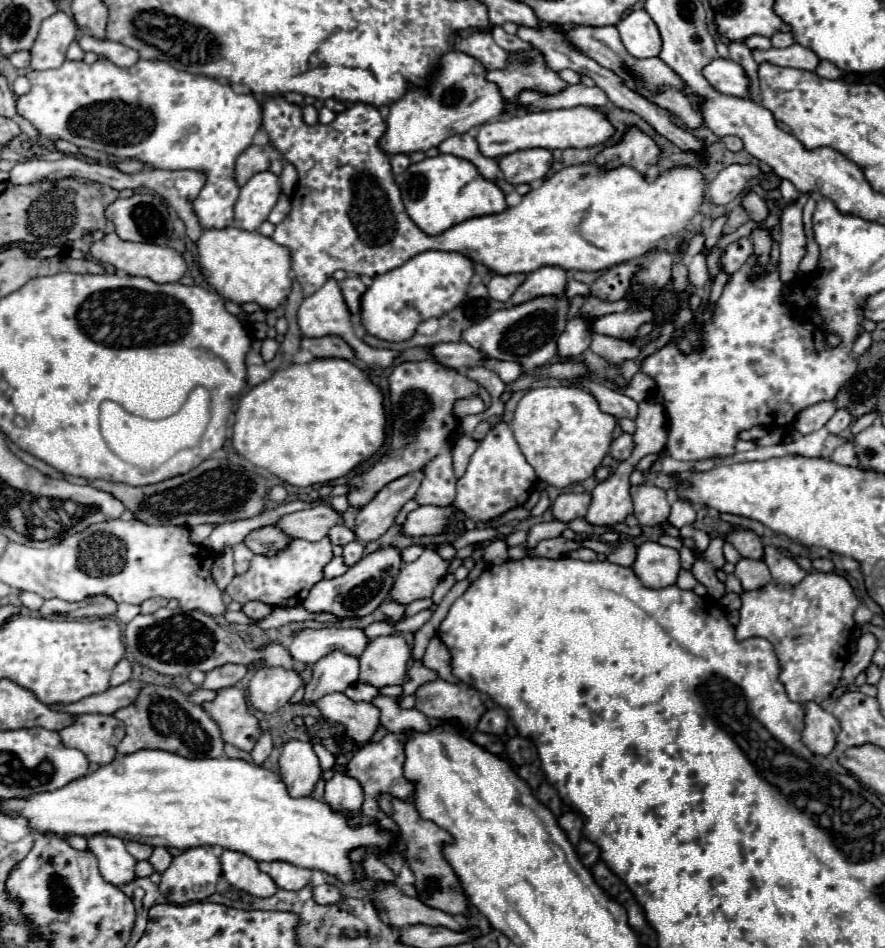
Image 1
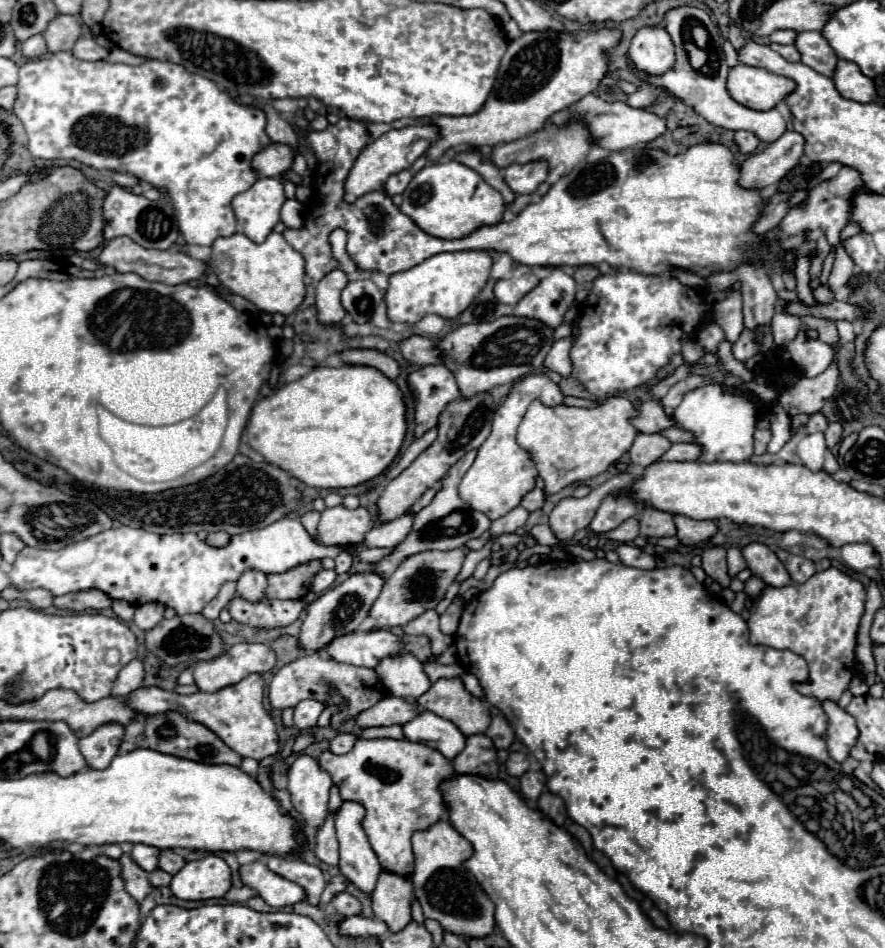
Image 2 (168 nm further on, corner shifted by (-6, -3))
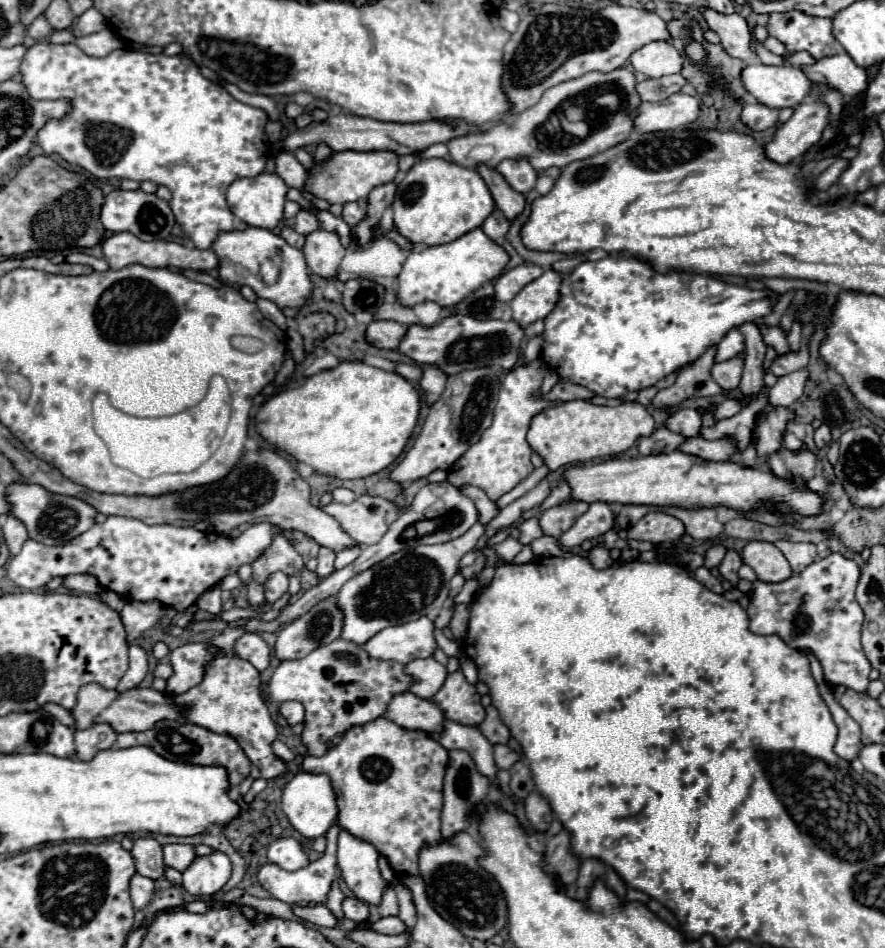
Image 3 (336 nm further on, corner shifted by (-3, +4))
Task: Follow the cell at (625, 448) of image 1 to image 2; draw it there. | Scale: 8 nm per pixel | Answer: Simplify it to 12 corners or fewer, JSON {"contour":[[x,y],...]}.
{"contour":[[639,434],[629,450],[631,462],[657,462],[671,442],[661,434]]}

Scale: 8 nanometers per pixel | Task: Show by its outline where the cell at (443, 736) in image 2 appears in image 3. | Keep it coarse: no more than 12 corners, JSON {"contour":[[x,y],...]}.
{"contour":[[444,721],[442,747],[472,753],[482,775],[496,765],[490,741],[476,729]]}

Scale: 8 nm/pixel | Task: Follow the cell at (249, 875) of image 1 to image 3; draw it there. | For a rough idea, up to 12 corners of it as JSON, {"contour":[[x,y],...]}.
{"contour":[[336,837],[298,871],[266,863],[258,883],[286,903],[324,903],[336,877]]}

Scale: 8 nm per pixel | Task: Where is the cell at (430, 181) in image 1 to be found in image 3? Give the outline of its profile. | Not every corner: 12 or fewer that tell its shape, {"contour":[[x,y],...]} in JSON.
{"contour":[[422,159],[394,225],[418,245],[482,227],[496,205],[478,171]]}

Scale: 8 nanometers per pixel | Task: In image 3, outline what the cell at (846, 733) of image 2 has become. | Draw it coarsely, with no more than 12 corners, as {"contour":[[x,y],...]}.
{"contour":[[820,695],[838,725],[834,751],[852,761],[862,743],[858,723],[832,695]]}

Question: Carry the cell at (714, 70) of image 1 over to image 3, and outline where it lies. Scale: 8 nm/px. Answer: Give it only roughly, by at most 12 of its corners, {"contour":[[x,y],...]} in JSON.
{"contour":[[752,63],[742,83],[758,103],[794,107],[812,83],[792,65]]}

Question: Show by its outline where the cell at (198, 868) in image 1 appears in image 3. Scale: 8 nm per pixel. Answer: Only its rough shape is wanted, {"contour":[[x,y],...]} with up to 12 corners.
{"contour":[[214,851],[182,871],[182,887],[212,897],[230,879],[230,859]]}

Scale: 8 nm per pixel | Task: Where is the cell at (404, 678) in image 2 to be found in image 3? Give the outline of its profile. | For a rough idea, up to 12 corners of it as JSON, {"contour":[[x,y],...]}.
{"contour":[[414,659],[404,665],[410,691],[430,699],[444,683],[444,665]]}

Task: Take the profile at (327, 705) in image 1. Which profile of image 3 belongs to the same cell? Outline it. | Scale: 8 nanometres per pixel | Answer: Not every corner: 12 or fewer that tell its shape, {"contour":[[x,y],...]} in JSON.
{"contour":[[410,691],[394,695],[386,719],[406,729],[442,731],[444,713]]}

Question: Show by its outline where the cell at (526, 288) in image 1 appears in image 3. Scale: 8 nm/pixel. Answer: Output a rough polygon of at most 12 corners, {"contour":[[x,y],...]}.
{"contour":[[546,269],[512,299],[522,327],[558,303],[562,275]]}

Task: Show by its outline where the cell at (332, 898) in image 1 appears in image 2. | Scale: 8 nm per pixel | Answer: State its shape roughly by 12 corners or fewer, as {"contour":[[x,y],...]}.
{"contour":[[347,892],[337,894],[331,904],[343,916],[361,914],[361,902]]}

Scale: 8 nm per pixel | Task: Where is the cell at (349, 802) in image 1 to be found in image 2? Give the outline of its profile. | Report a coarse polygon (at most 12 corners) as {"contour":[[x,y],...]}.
{"contour":[[343,802],[335,816],[339,870],[371,894],[383,868],[361,828],[365,810]]}

